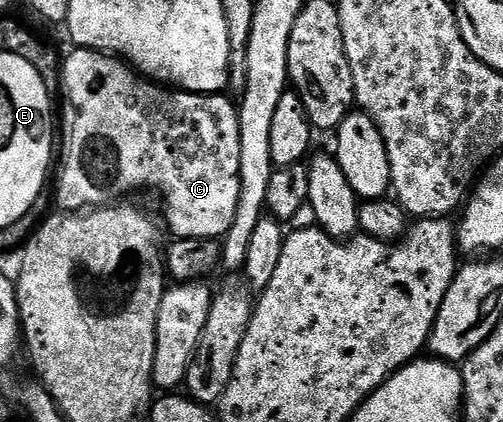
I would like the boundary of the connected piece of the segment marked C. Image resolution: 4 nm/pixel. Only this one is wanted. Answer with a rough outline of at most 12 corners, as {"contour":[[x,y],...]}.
{"contour":[[63,59],[62,212],[154,187],[177,239],[240,197],[228,94]]}

